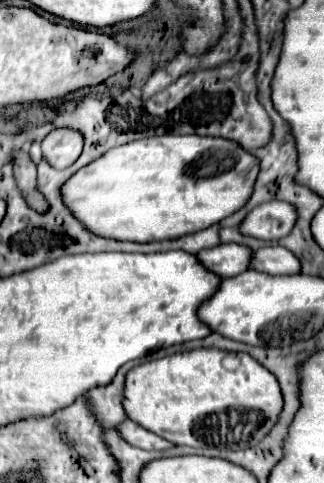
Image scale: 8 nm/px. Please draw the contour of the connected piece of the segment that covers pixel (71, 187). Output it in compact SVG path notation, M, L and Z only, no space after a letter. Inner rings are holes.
M200 135L146 137L110 149L108 153L104 153L104 157L88 163L84 169L78 169L62 185L60 195L68 211L98 237L150 243L196 233L238 211L252 195L258 167L258 159L254 155L246 153L238 143L228 139L210 139Z

